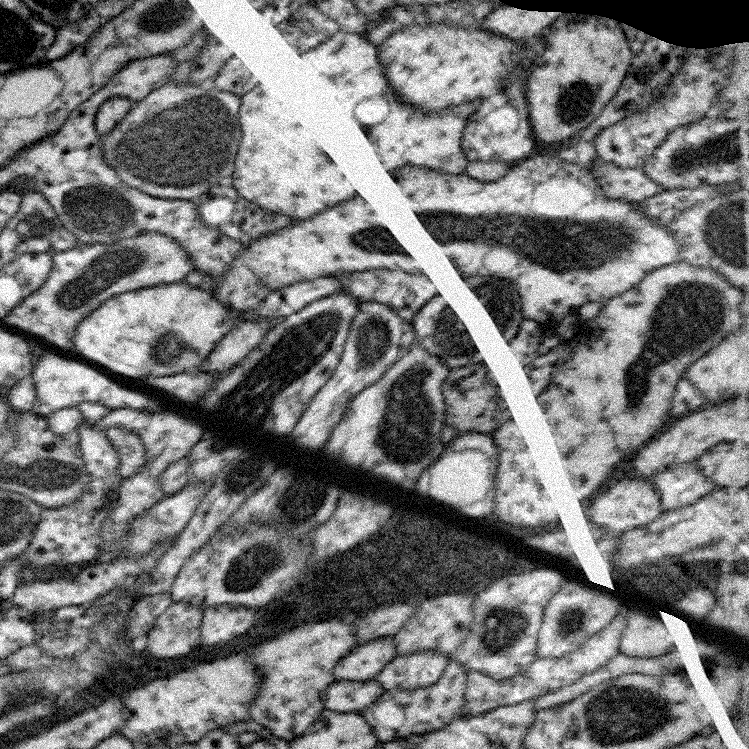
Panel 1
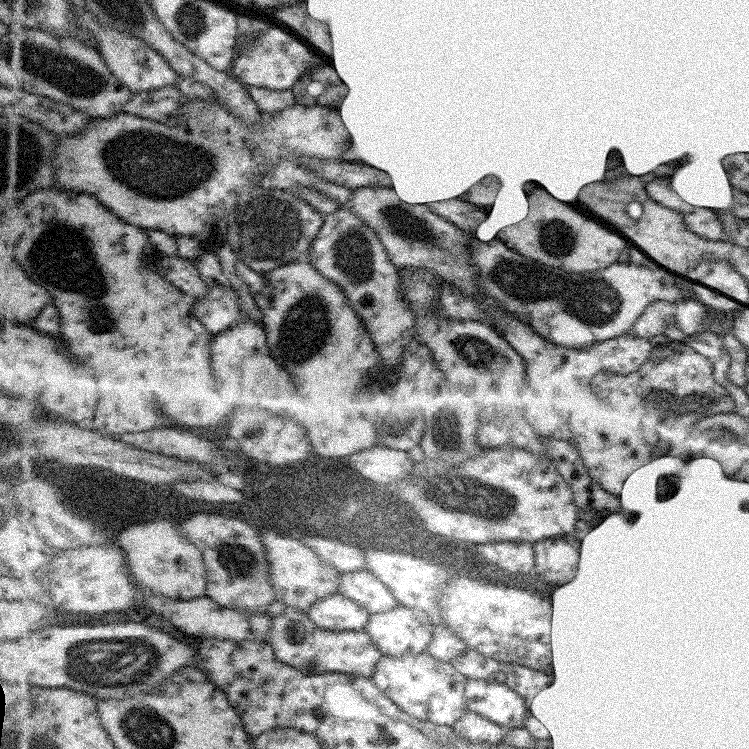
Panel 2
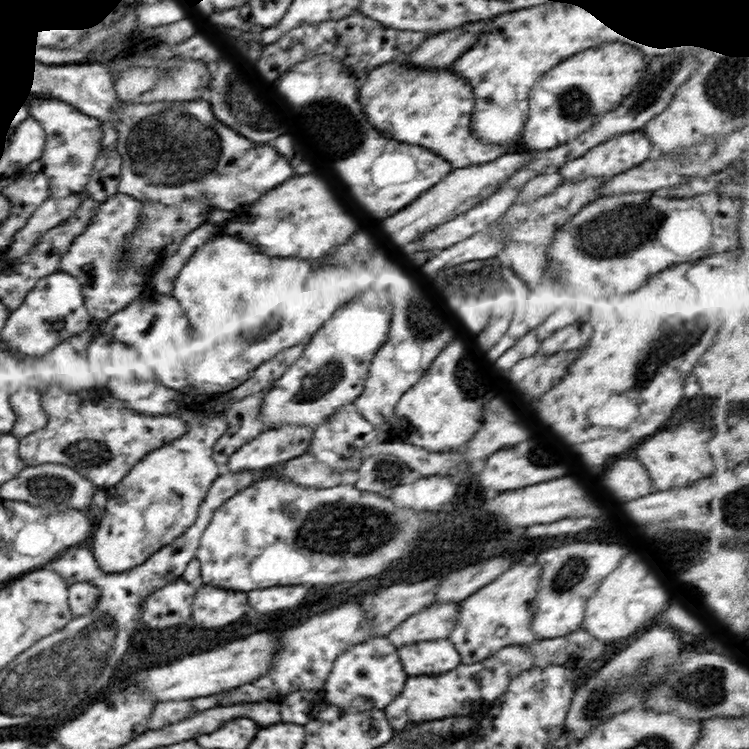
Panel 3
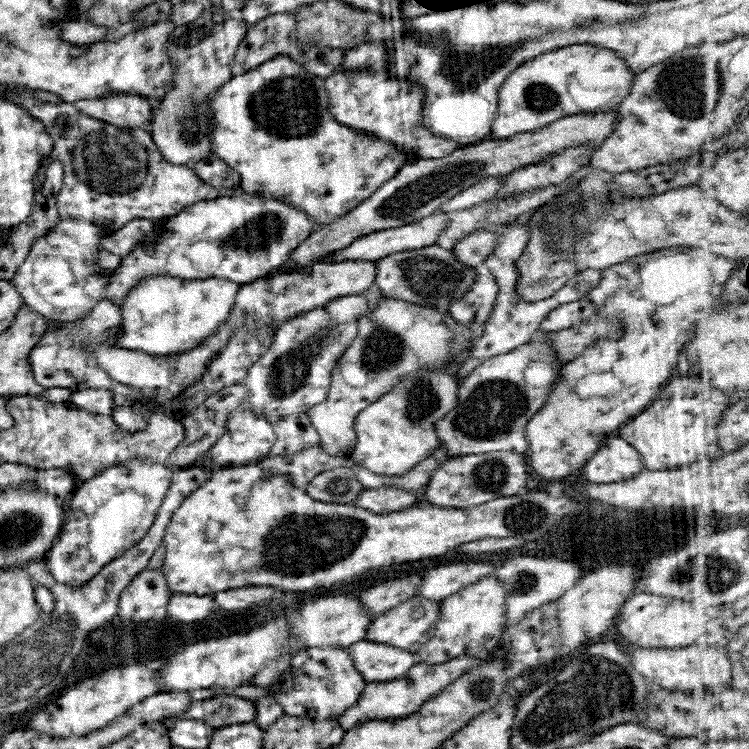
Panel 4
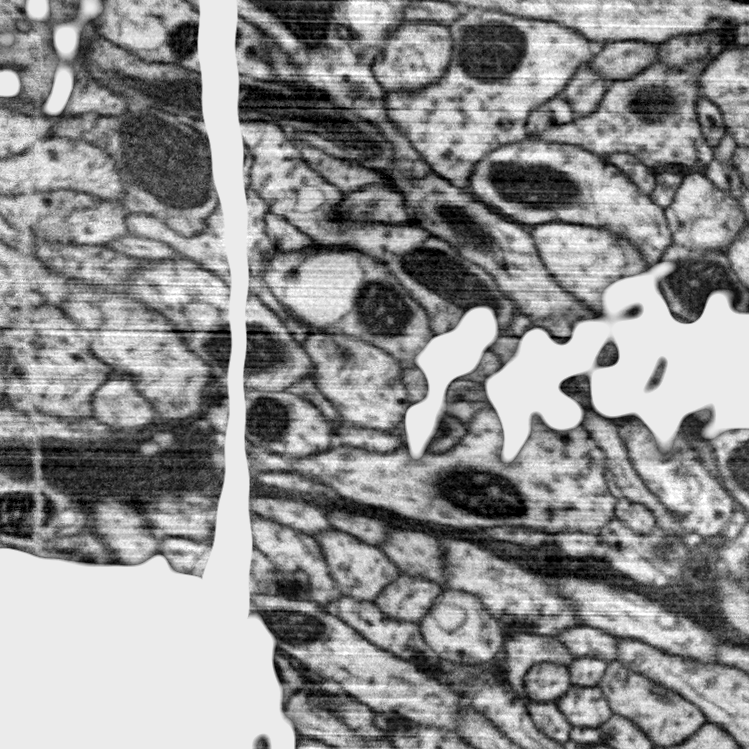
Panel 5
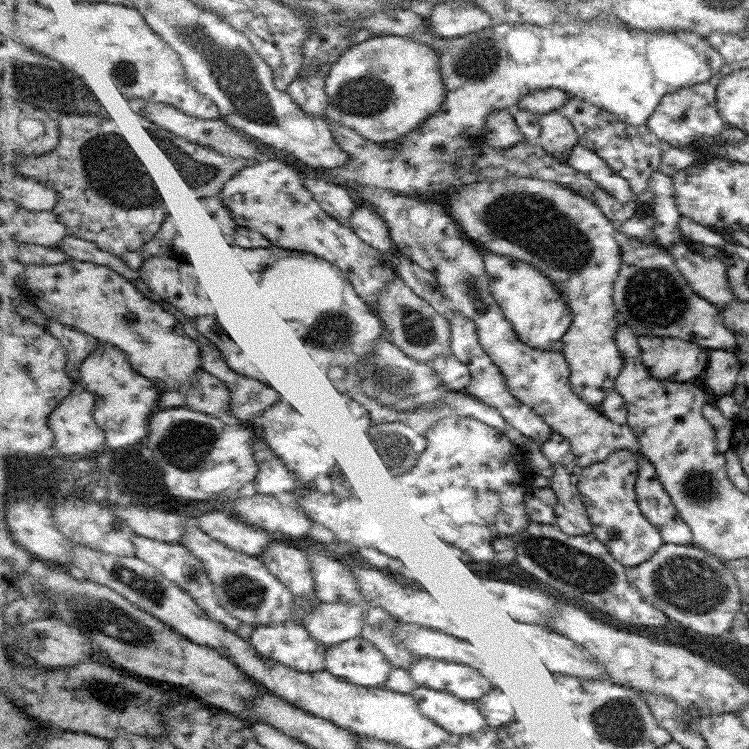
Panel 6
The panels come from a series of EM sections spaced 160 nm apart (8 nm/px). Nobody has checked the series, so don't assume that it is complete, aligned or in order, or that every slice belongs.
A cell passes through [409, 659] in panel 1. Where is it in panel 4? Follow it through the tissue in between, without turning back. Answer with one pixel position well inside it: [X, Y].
[373, 661]

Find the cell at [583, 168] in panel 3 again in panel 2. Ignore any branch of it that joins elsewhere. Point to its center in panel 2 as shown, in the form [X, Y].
[136, 64]

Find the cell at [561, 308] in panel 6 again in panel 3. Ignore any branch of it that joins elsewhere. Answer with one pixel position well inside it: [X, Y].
[223, 285]

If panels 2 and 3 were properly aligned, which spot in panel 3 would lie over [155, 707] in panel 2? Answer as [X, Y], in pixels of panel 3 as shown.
[620, 740]

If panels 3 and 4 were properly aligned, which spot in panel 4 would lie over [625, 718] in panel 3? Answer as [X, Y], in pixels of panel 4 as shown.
[572, 730]

